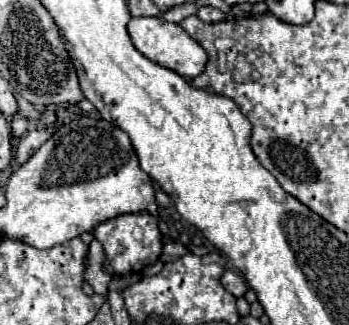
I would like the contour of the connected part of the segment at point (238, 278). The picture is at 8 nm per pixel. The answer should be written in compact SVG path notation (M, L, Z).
M227 269L227 271L223 273L221 283L223 283L223 287L225 287L227 291L231 291L231 295L235 295L235 297L241 297L241 295L247 291L247 283L245 283L243 275L239 275L239 273L231 271L231 269Z

